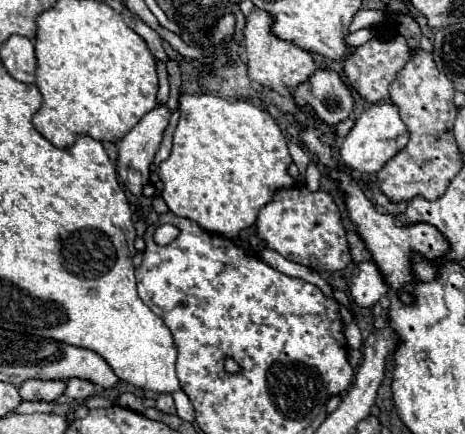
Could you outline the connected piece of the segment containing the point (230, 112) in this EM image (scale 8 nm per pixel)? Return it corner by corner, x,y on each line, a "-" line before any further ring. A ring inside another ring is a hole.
181,95
181,117
173,133
173,149
169,159
159,165
159,177
163,181
163,199
167,207
179,215
195,221
205,231
221,233
225,237
237,237
243,229
251,227
263,205
273,199
275,189
291,187
295,181
287,175
287,167
293,163
287,141
271,113
259,109
247,99
227,101
217,95

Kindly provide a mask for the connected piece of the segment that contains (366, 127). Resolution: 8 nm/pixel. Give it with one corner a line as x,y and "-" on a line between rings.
375,103
369,109
365,109
361,117
355,121
353,129
339,147
339,155
343,165
347,165
349,169
359,171
361,175
373,175
395,153
399,153
407,145
407,141
409,141
409,133
399,117
399,109
393,103

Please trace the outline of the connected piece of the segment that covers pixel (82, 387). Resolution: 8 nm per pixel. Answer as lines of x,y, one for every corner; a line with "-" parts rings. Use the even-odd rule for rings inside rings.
69,379
69,389
65,391
65,395
69,399
75,399
75,401
83,401
87,397
91,397
95,393
95,385
91,381
85,381
85,379

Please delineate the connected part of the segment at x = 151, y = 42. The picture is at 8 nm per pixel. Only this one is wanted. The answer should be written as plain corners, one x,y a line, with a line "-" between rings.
133,15
133,29
147,41
147,45
149,45
149,49
153,51
155,59
167,61
167,53
165,53
165,49
163,49
163,45
161,45
161,37
159,37
145,21
141,21
137,15

